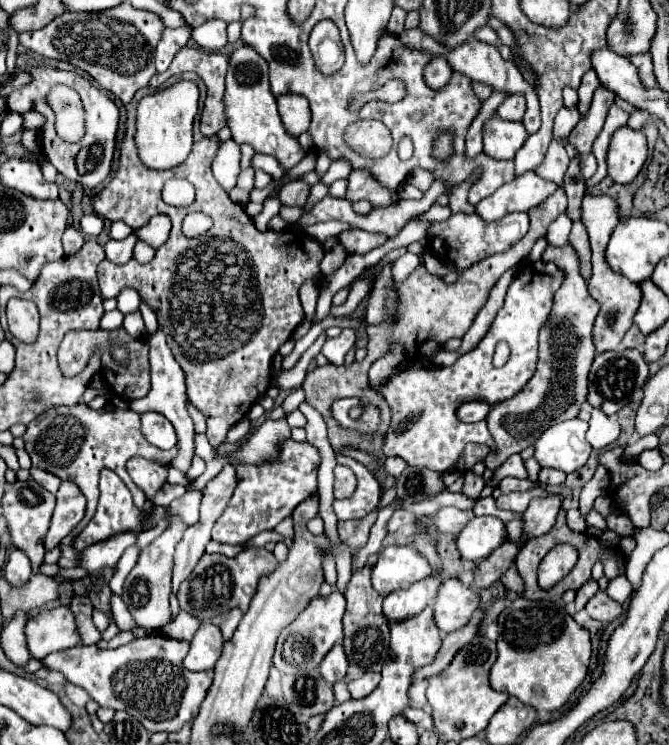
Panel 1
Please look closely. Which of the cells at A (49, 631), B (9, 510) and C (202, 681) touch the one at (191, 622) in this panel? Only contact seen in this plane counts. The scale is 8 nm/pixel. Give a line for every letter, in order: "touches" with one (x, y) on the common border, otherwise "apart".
A: apart
B: apart
C: touches (173, 637)

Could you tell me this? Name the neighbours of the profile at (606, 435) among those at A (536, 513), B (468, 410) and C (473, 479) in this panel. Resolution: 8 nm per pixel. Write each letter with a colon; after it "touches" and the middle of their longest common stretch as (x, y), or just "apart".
A: apart
B: apart
C: apart

